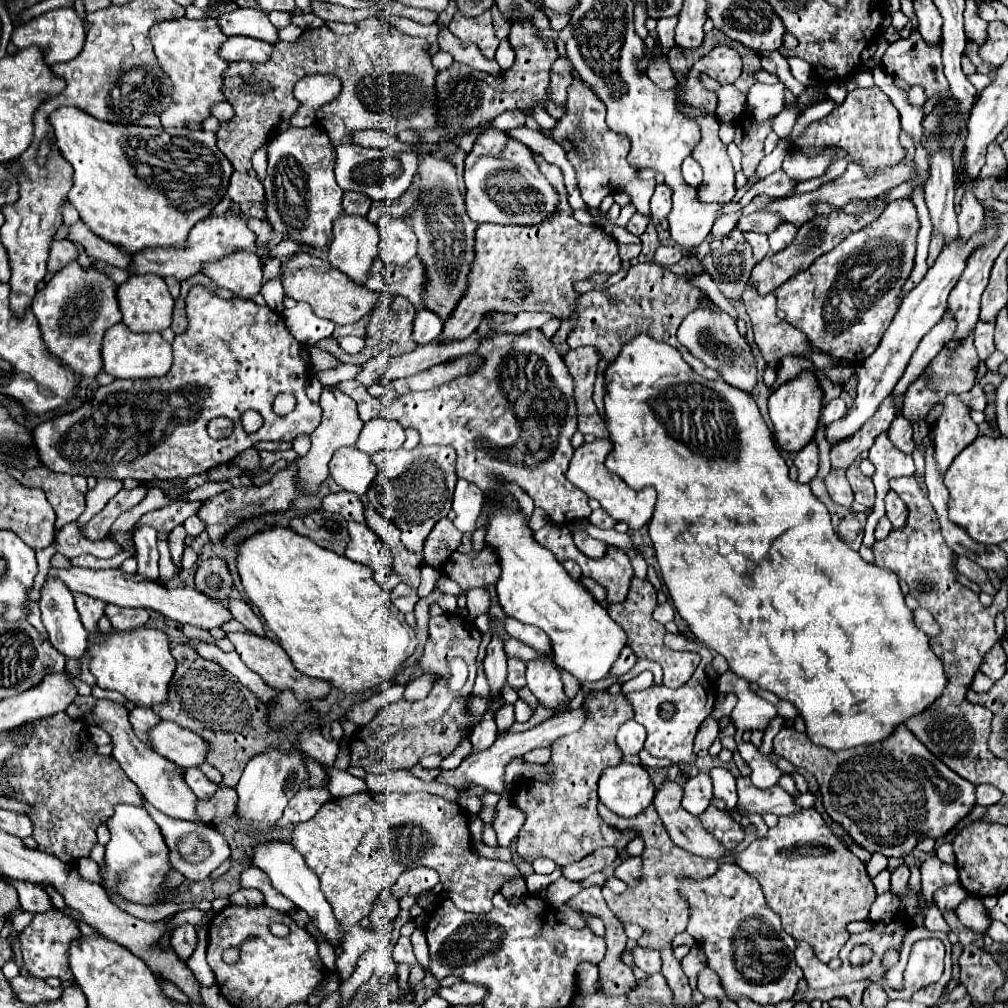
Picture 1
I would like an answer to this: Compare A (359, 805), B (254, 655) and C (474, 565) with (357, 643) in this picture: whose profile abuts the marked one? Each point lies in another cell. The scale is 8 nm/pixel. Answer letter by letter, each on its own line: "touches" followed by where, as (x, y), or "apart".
A: apart
B: touches (298, 670)
C: apart

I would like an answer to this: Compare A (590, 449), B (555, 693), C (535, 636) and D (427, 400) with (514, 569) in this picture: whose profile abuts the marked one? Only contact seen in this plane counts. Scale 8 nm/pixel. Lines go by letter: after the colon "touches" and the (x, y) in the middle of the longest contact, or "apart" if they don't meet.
A: apart
B: touches (555, 663)
C: touches (537, 628)
D: touches (494, 482)

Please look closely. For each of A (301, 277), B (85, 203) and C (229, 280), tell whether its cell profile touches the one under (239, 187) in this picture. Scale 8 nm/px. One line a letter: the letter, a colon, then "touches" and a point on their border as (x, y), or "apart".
A: apart
B: touches (228, 182)
C: apart

